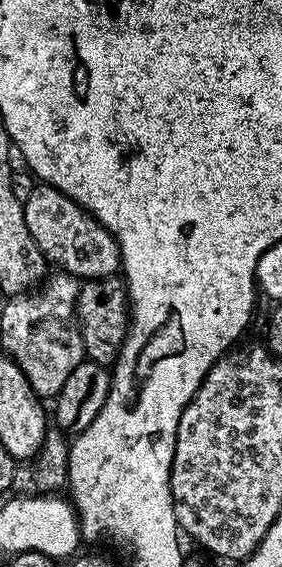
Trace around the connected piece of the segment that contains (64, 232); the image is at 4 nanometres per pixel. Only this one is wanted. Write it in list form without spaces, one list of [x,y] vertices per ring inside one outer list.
[[[45,183],[35,184],[32,195],[28,195],[28,201],[24,204],[24,220],[28,222],[32,239],[36,239],[36,247],[40,247],[47,262],[61,272],[82,281],[102,281],[122,269],[118,238],[109,233],[94,214],[68,199],[61,189]]]

